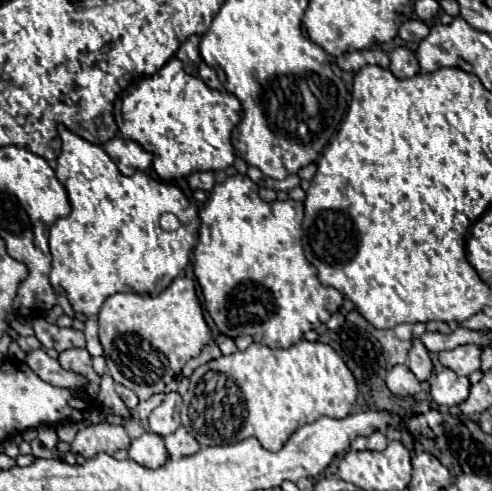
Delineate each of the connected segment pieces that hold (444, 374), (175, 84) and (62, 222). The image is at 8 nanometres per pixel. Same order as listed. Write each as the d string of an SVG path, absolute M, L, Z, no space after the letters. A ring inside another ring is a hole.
M443 368L440 372L433 373L428 380L432 400L439 406L459 406L467 400L471 382L467 376L459 376L449 368Z
M171 58L161 70L139 80L131 88L127 88L121 96L121 122L119 132L123 138L139 142L145 150L149 150L153 158L153 170L165 182L179 182L193 172L217 172L225 170L233 164L235 154L231 146L231 130L241 122L243 112L241 104L231 94L221 94L205 86L201 78L189 76L183 70L183 64L177 58Z
M59 126L59 136L63 140L63 150L61 156L57 158L55 174L57 180L67 190L71 202L71 214L59 218L49 230L49 248L52 256L49 275L51 285L53 288L57 286L62 288L73 310L85 316L97 316L105 298L117 292L133 290L137 294L159 294L165 288L165 284L175 280L181 274L181 270L187 266L189 252L193 250L197 240L195 228L199 224L199 216L189 214L188 198L180 188L169 184L157 184L157 180L145 172L123 176L101 146L95 146L75 136L65 126ZM165 212L175 214L179 222L183 222L175 232L165 232L159 226L159 218Z

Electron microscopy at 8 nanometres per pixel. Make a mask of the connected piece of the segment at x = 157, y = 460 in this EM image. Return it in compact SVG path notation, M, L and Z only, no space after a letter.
M145 432L141 438L131 442L129 458L139 462L145 468L159 468L159 466L163 466L163 462L167 462L169 454L167 454L165 442L159 434Z

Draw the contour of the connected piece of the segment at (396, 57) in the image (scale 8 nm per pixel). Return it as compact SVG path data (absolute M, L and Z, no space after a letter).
M395 48L391 54L389 54L389 70L391 74L395 74L395 78L403 80L403 78L411 78L417 74L419 70L419 64L417 64L417 58L411 50L407 48Z

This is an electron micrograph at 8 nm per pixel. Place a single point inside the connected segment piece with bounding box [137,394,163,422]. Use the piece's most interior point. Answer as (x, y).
(144, 408)

